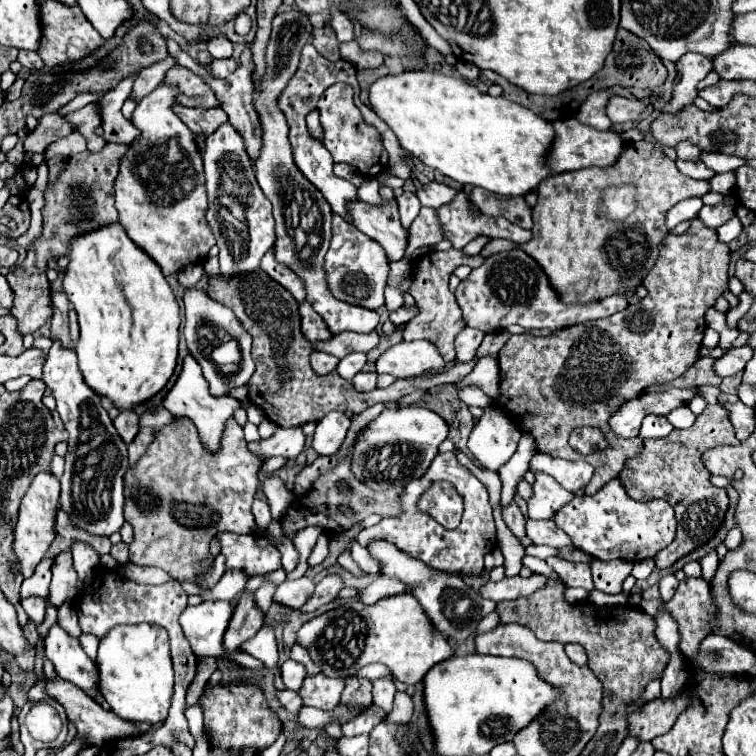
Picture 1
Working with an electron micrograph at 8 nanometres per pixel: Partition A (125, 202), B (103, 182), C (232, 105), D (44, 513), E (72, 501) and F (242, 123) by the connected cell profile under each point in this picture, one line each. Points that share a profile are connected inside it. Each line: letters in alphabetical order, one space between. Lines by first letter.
A
B
C F
D
E

